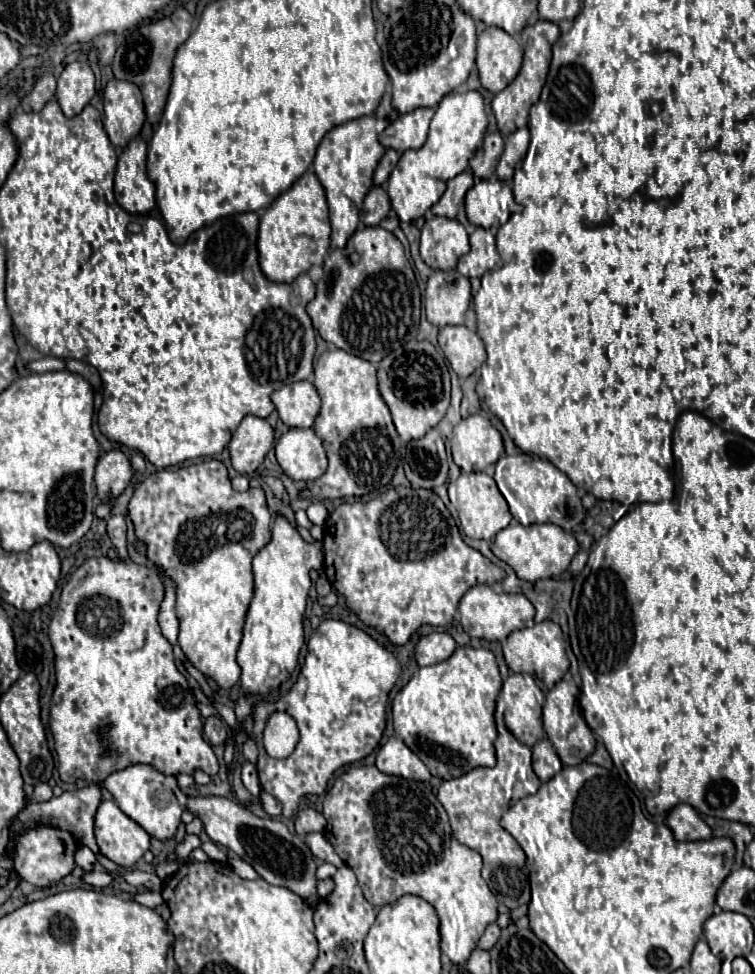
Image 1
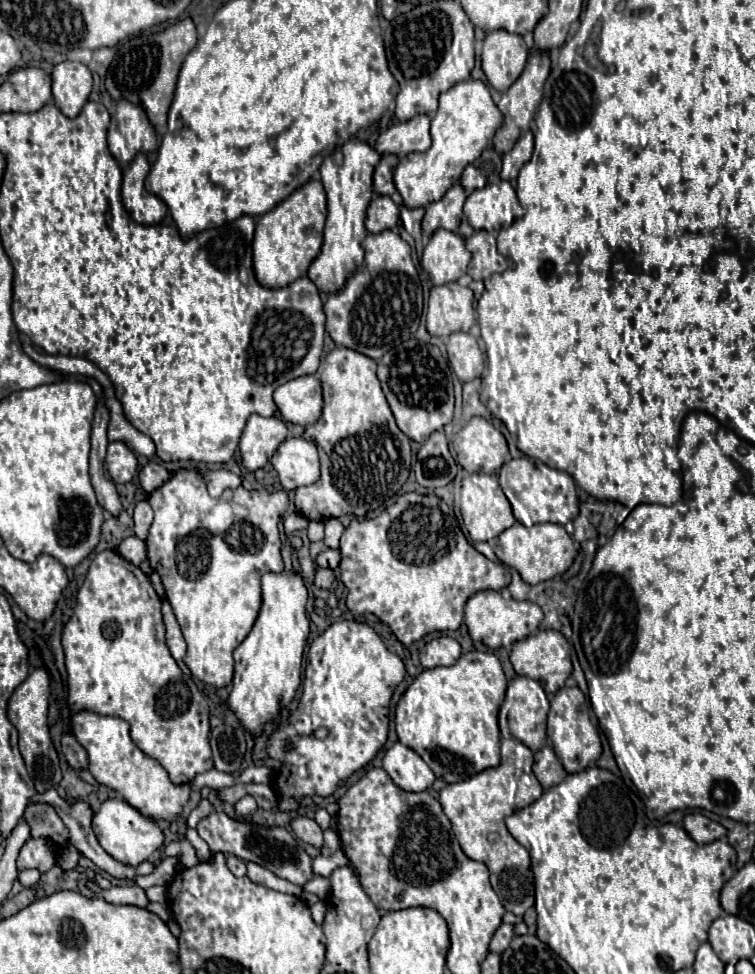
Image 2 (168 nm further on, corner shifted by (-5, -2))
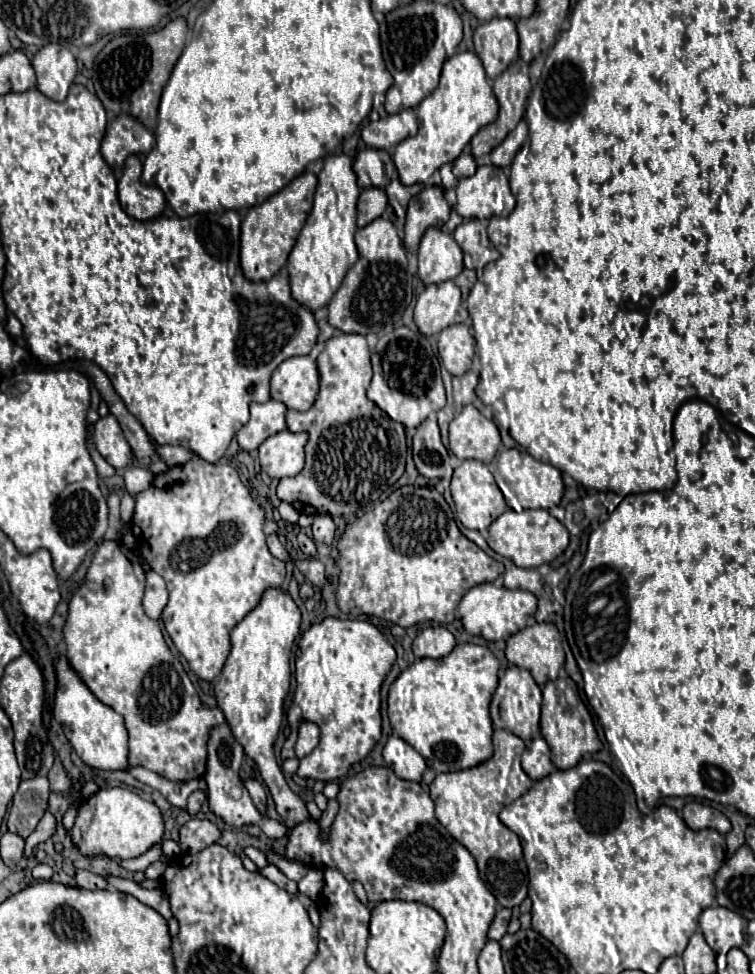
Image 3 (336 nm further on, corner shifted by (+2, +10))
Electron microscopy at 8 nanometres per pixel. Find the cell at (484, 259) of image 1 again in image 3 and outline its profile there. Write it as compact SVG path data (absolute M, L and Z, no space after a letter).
M472 218L459 224L453 238L463 250L465 268L481 272L487 262L493 262L499 258L497 248L489 242L485 224L481 224L479 219Z

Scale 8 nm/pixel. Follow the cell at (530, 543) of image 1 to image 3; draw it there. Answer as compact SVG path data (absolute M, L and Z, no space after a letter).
M527 509L524 512L507 510L489 526L487 544L497 554L509 558L519 568L539 568L541 564L553 562L557 556L565 552L569 544L569 532L548 510Z

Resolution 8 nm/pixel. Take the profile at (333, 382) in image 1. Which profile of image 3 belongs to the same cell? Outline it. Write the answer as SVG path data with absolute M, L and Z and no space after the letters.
M337 334L327 340L325 350L316 359L321 388L315 404L306 412L289 409L286 413L287 428L291 432L307 431L311 434L305 446L305 468L293 476L279 480L277 496L283 502L293 504L303 514L329 514L329 516L347 516L355 514L359 508L375 502L389 486L393 486L405 472L407 444L403 424L393 420L383 420L381 410L367 398L367 388L371 384L371 362L369 346L361 334Z

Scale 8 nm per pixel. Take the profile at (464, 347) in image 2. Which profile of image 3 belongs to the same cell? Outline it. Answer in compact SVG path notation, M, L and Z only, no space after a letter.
M453 324L439 334L439 356L443 366L453 374L461 376L471 368L475 354L475 338L465 324Z

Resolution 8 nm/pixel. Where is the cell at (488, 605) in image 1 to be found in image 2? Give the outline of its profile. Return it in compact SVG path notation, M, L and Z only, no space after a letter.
M484 590L484 592L476 592L468 604L466 604L466 612L464 612L464 622L468 626L470 638L474 642L482 642L488 648L502 648L502 646L512 646L514 642L534 634L542 622L544 614L542 608L534 602L520 602L520 600L504 600L500 592L494 590Z

